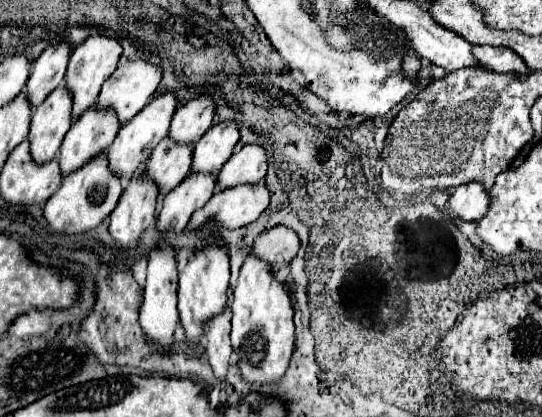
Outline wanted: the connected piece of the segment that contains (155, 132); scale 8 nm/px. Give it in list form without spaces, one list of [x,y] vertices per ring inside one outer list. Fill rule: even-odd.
[[[167,91],[167,93],[161,93],[157,95],[149,105],[145,105],[129,123],[125,123],[121,127],[121,131],[117,133],[113,145],[107,149],[109,153],[109,167],[119,175],[119,177],[127,177],[131,179],[131,175],[141,167],[141,163],[145,163],[153,151],[153,147],[163,139],[167,137],[169,133],[169,125],[171,125],[171,117],[177,109],[177,97]]]

